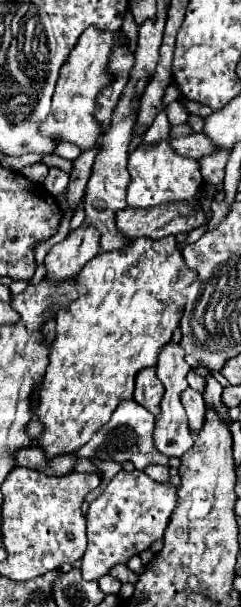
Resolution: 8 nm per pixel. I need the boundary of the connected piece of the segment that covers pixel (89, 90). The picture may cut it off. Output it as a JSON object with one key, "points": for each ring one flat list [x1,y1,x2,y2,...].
{"points":[[89,27,83,33,83,39,79,39,79,47,75,47,75,51,71,53,71,59,67,61,67,67,63,67,63,75,59,77,59,83,55,87,51,113,43,121,43,135,61,137,63,141,79,145,83,151,91,149,97,143,101,129,95,127,95,119,93,119,95,95,107,83,111,83,107,61,115,37,117,35,99,35,99,29,95,27]]}

